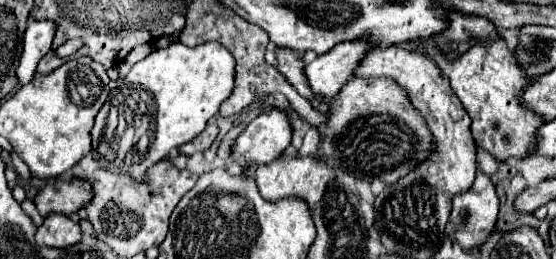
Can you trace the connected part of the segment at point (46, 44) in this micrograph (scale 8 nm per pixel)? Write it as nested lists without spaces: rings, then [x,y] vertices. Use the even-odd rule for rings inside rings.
[[[30,22],[24,34],[24,50],[20,56],[20,64],[16,70],[18,84],[24,86],[32,80],[36,66],[44,54],[50,52],[54,38],[54,24],[48,22]]]

